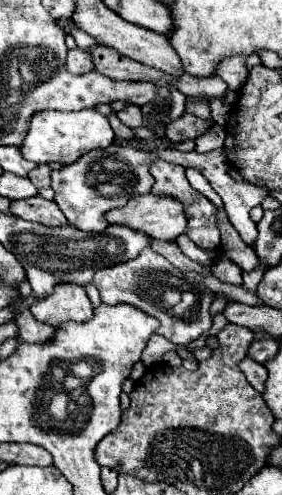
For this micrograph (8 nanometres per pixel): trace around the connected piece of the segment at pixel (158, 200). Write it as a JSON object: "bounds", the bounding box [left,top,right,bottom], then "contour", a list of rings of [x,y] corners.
{"bounds":[105,194,185,240],"contour":[[[141,194],[133,196],[125,208],[115,208],[105,216],[111,224],[125,224],[139,232],[149,232],[155,240],[175,240],[185,234],[185,206],[171,196]]]}

